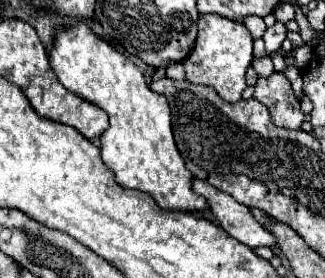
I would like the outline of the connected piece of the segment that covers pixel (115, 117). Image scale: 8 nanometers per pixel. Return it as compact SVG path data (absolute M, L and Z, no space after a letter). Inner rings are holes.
M85 23L57 33L49 61L71 93L95 103L109 115L109 129L101 135L101 157L119 185L153 195L157 205L167 211L197 213L209 209L209 201L193 193L193 175L175 147L169 103L149 89L139 67L99 39Z

